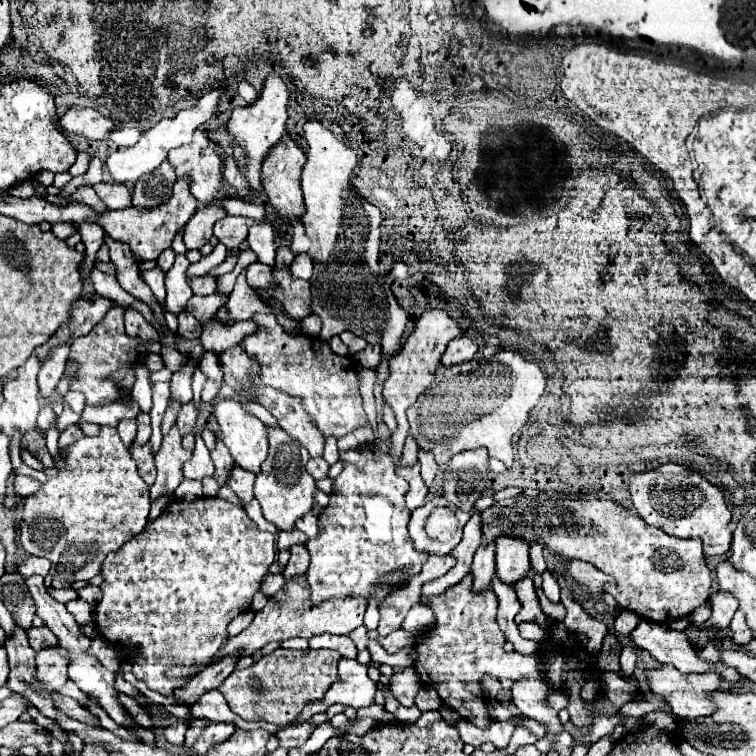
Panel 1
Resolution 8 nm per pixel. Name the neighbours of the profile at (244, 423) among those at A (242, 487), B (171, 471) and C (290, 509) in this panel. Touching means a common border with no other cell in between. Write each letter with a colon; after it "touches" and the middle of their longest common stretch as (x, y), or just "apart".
A: touches (245, 469)
B: apart
C: touches (268, 451)

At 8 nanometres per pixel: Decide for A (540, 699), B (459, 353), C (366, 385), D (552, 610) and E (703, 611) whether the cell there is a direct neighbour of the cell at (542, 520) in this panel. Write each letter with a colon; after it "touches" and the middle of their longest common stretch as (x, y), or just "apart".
A: apart
B: apart
C: apart
D: apart
E: touches (697, 607)

